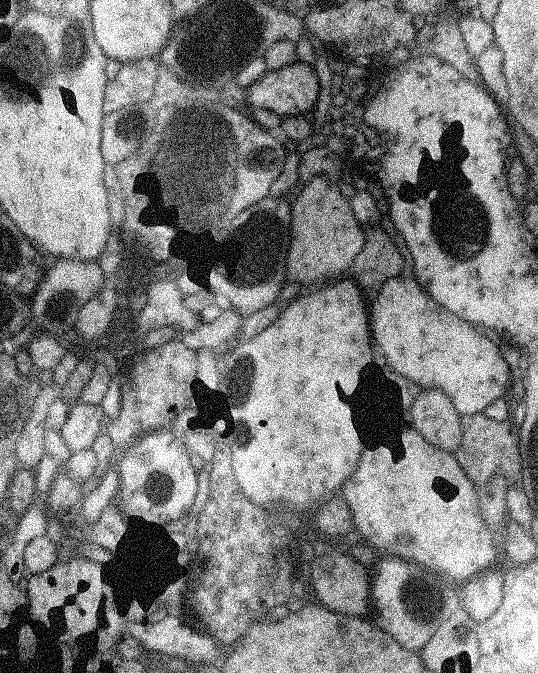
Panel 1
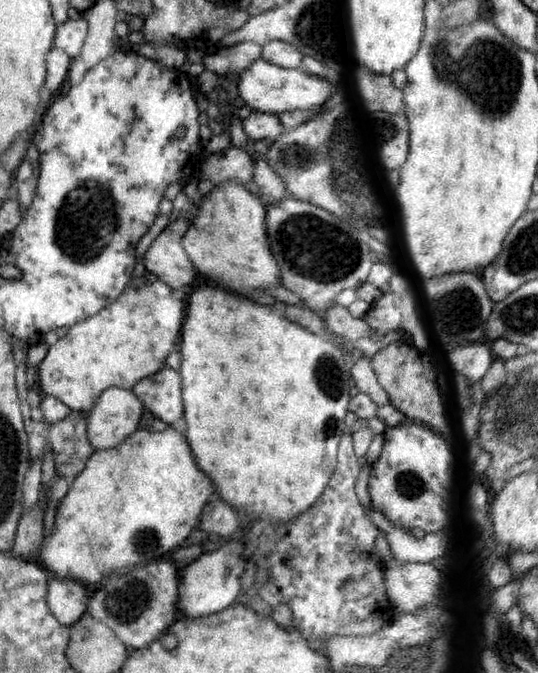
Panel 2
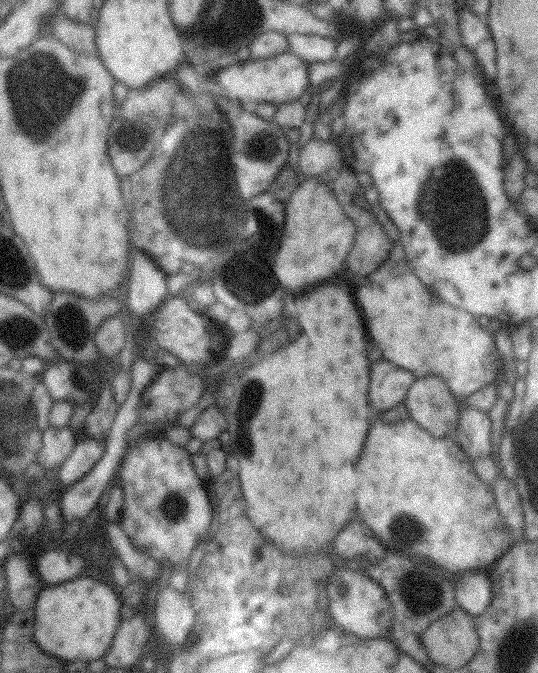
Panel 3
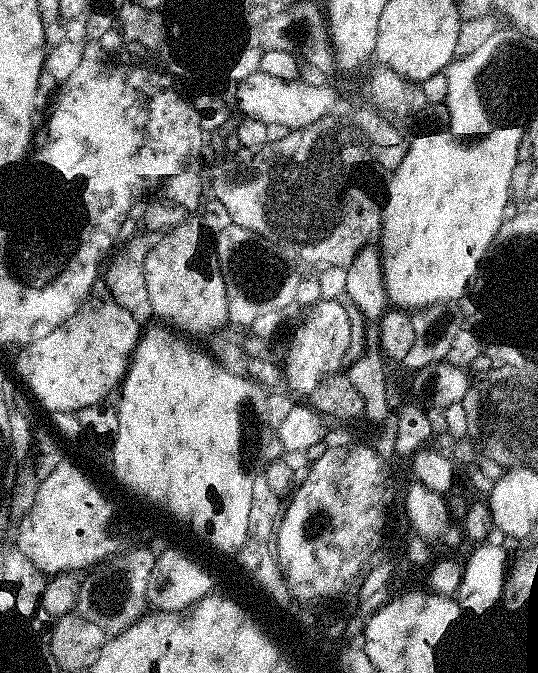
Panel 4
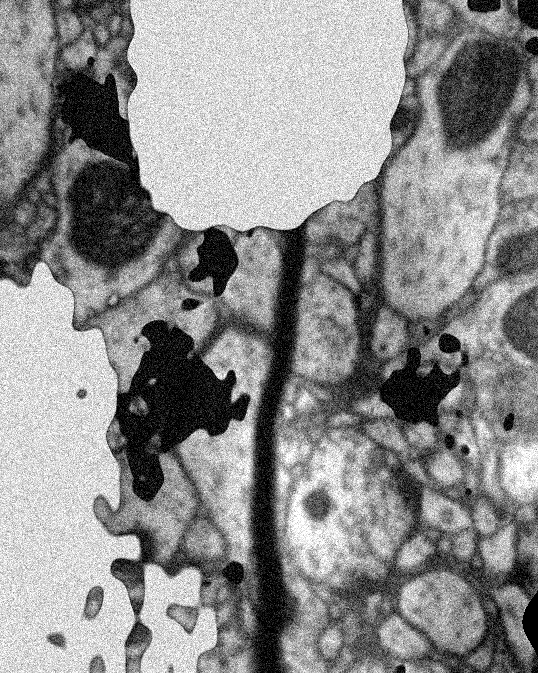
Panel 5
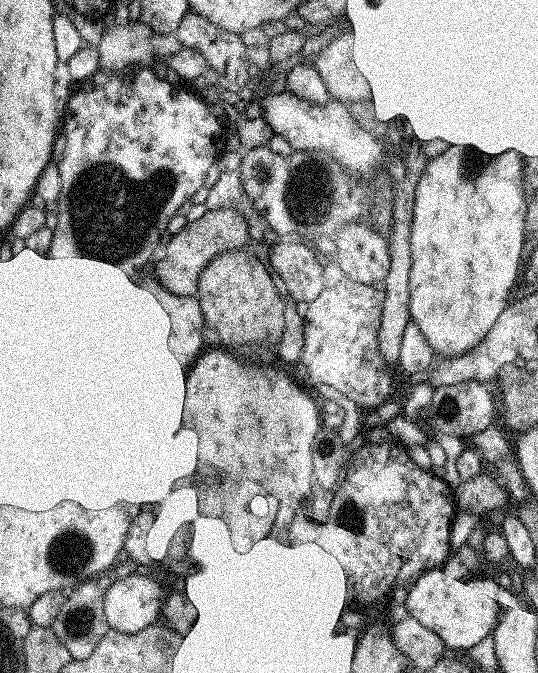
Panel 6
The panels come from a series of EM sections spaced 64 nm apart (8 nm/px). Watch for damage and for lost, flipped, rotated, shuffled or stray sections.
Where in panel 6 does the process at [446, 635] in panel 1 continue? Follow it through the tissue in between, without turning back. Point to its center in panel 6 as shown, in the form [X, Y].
[44, 655]

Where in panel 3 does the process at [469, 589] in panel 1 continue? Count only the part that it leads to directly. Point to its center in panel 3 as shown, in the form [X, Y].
[473, 591]

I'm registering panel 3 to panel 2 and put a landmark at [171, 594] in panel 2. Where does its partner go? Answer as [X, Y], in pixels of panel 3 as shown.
[389, 612]

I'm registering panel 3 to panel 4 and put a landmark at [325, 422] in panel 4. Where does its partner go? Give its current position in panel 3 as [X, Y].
[183, 419]

